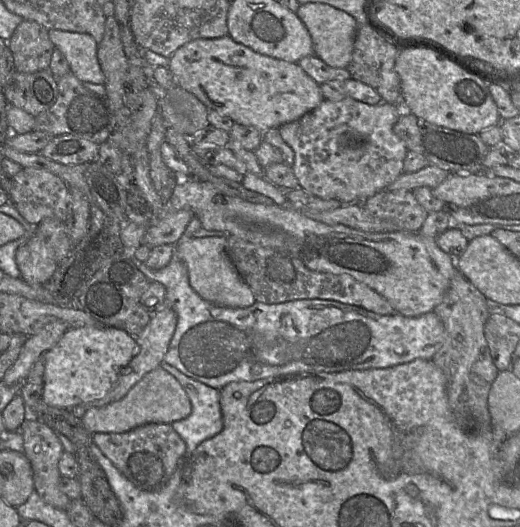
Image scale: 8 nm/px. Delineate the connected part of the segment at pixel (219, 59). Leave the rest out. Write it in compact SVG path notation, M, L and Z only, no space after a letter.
M229 35L196 39L179 47L169 59L168 68L177 86L195 95L208 109L231 118L234 123L254 126L261 132L296 121L324 100L317 84L297 63L291 63L255 52L234 41Z

